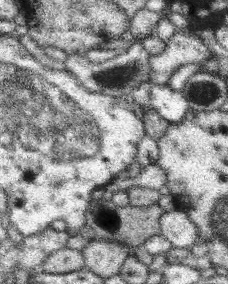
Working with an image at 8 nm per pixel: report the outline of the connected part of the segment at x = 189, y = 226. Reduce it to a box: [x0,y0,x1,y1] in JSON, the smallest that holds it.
[160,208,201,250]

